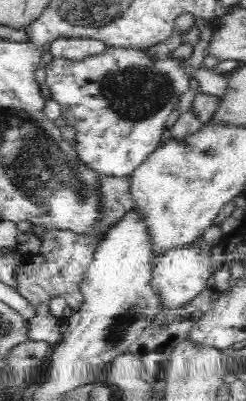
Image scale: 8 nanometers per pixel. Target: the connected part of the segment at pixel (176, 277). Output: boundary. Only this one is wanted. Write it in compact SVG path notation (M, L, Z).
M192 242L190 245L176 246L173 250L156 255L151 262L150 284L158 294L159 302L164 310L172 311L186 305L199 292L211 287L213 272L211 271L211 246Z

